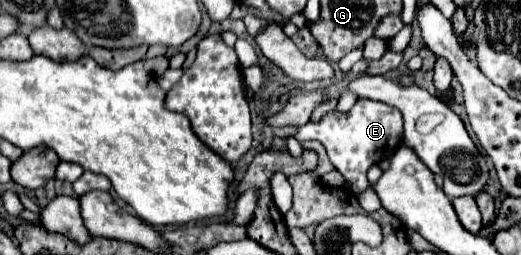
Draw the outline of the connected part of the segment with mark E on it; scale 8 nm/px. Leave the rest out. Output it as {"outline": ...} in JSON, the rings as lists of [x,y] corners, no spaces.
{"outline":[[[360,97],[348,113],[326,113],[320,123],[306,123],[294,137],[300,143],[310,139],[320,141],[326,147],[332,165],[352,183],[352,191],[360,193],[368,187],[366,171],[374,163],[388,159],[402,143],[402,113],[388,103]]]}

